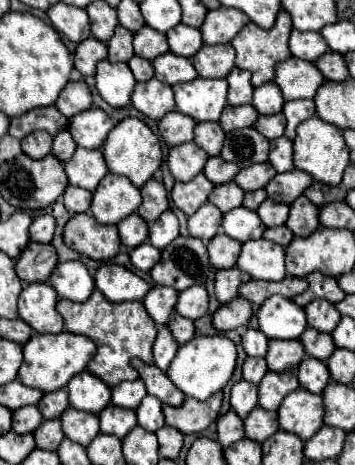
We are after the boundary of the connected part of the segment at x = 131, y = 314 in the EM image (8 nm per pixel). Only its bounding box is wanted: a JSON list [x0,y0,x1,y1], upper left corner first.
[57,289,157,387]

